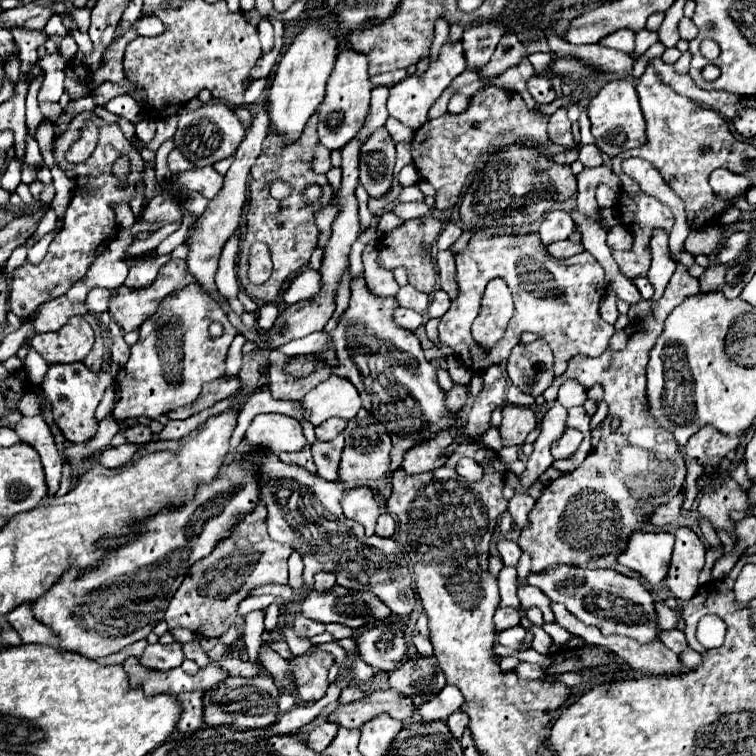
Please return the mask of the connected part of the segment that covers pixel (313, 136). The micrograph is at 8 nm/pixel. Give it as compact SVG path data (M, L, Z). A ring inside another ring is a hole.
M315 114L309 122L307 122L303 135L299 138L299 142L294 142L291 146L283 144L283 138L275 132L269 132L267 140L263 144L263 150L255 162L255 166L251 168L251 184L249 184L249 210L247 210L247 232L245 238L239 246L239 256L237 256L237 266L239 266L239 280L241 286L245 288L245 292L261 302L275 302L281 300L283 294L279 294L283 290L283 286L287 284L287 280L297 274L297 270L301 270L303 266L307 266L315 246L317 246L317 236L319 236L319 228L315 226L315 218L313 212L317 210L315 206L307 206L309 202L305 202L303 198L303 190L311 184L321 186L321 198L311 202L311 204L331 204L333 200L333 188L329 186L327 178L323 174L315 174L311 168L311 160L313 160L313 150L319 144L317 133L318 114ZM273 180L283 180L295 186L293 194L285 200L273 200L273 196L269 194L269 186ZM261 240L269 246L271 250L271 260L273 260L273 280L265 282L261 286L255 286L247 280L247 254L249 254L249 246Z

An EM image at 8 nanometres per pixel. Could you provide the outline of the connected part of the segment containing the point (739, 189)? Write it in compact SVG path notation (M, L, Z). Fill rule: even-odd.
M717 168L713 170L713 174L709 176L709 184L713 188L713 192L721 198L721 200L733 200L741 194L745 194L745 190L751 188L751 180L743 174L735 174L731 170L725 168Z

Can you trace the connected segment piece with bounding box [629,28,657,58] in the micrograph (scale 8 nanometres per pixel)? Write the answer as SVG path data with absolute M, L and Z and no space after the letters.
M643 28L641 32L637 32L637 38L635 38L635 48L633 48L633 52L629 54L631 58L637 58L639 54L643 54L651 44L655 44L657 42L657 34L655 32L651 32L651 30L647 30L647 28Z

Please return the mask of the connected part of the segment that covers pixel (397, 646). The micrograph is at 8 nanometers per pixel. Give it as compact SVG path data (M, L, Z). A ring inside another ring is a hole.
M399 622L379 624L375 628L367 628L357 638L357 650L361 660L373 666L377 672L391 672L399 668L407 642Z

